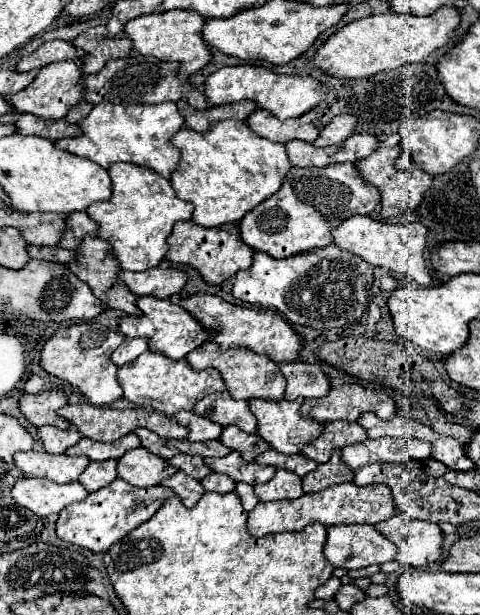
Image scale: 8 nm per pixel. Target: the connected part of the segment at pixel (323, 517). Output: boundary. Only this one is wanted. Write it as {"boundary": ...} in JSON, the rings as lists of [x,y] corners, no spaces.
{"boundary":[[[355,482],[347,484],[335,484],[329,486],[317,494],[303,494],[295,500],[275,500],[275,502],[259,502],[251,512],[247,520],[249,534],[255,538],[277,534],[277,532],[293,532],[303,530],[311,522],[321,522],[325,526],[335,524],[377,524],[381,520],[387,520],[395,516],[395,500],[391,496],[391,490],[385,484],[373,484],[359,488]]]}

